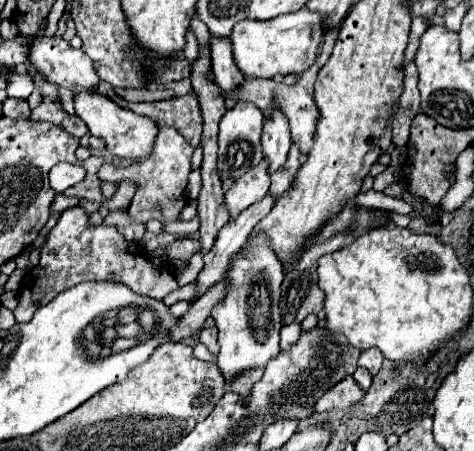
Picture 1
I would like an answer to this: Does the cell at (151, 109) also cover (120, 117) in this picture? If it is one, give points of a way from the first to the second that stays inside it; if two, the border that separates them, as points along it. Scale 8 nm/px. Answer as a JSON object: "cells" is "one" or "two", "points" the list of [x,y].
{"cells":"two","points":[[111,98],[121,107],[155,120],[155,123],[158,123],[159,129]]}

